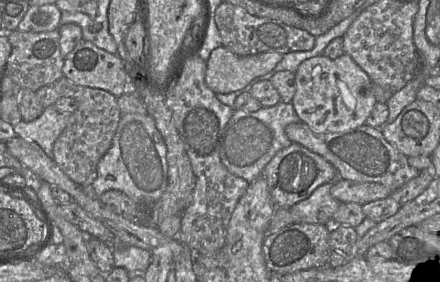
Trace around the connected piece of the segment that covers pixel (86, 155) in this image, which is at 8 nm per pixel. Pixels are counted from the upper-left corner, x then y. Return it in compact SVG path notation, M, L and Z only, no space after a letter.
M66 77L53 86L60 97L70 97L78 102L77 110L70 115L66 128L54 143L53 160L75 183L91 186L97 178L98 163L110 149L121 118L117 97L102 89L76 85Z

